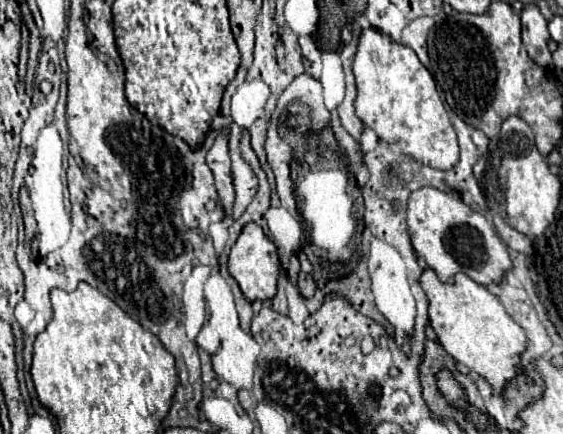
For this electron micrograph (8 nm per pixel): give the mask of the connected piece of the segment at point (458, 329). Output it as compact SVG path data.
M424 270L420 284L430 300L430 324L438 334L440 346L456 360L466 364L472 372L486 378L496 396L502 396L504 386L514 380L520 372L520 356L526 350L526 332L516 324L498 296L488 288L474 284L466 274L456 274L454 284L438 280L434 270Z

